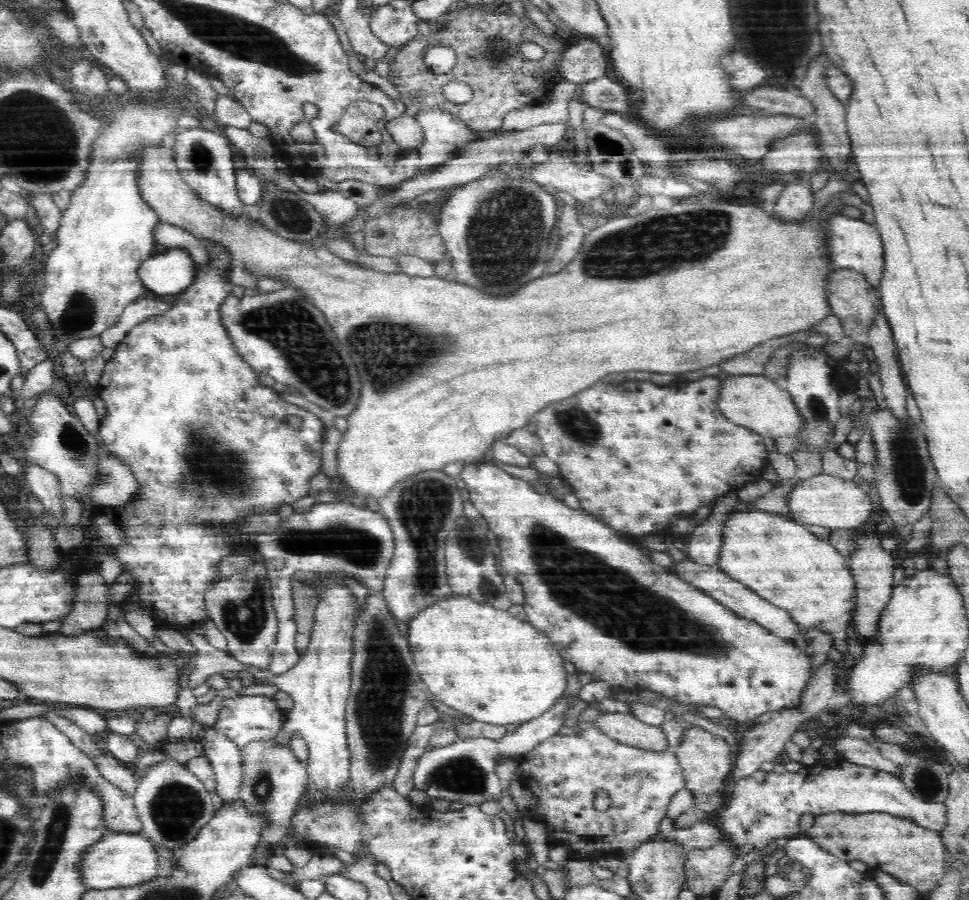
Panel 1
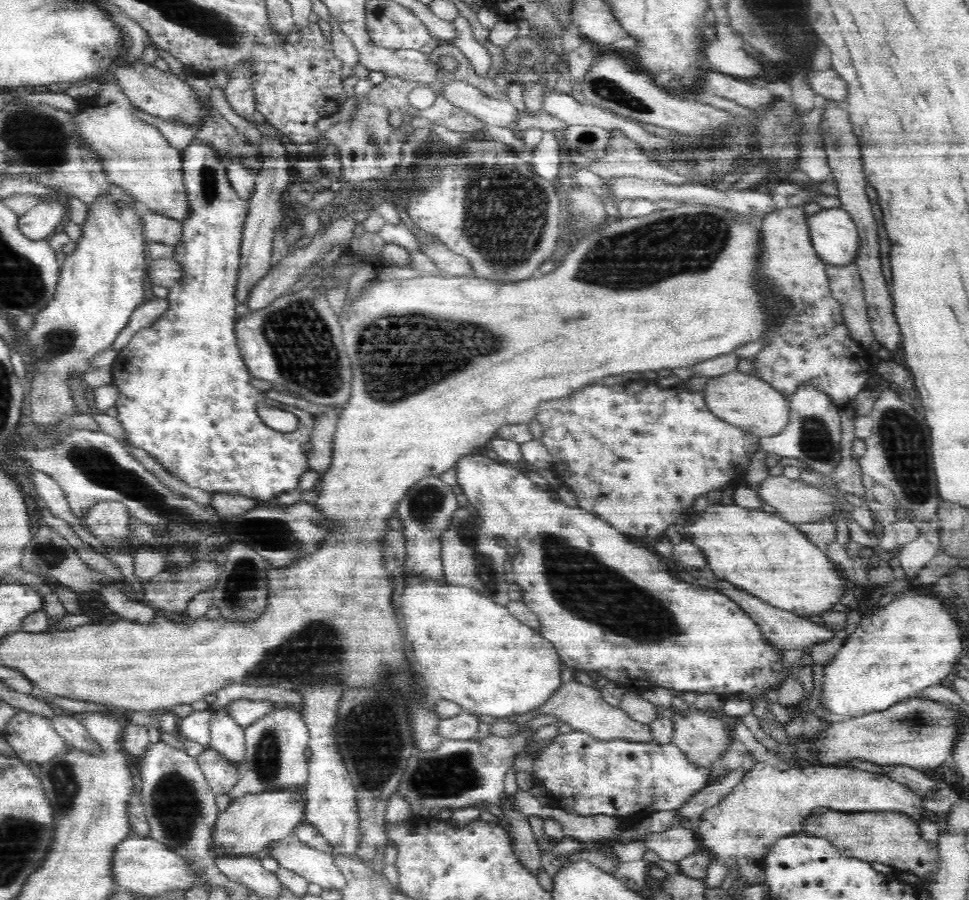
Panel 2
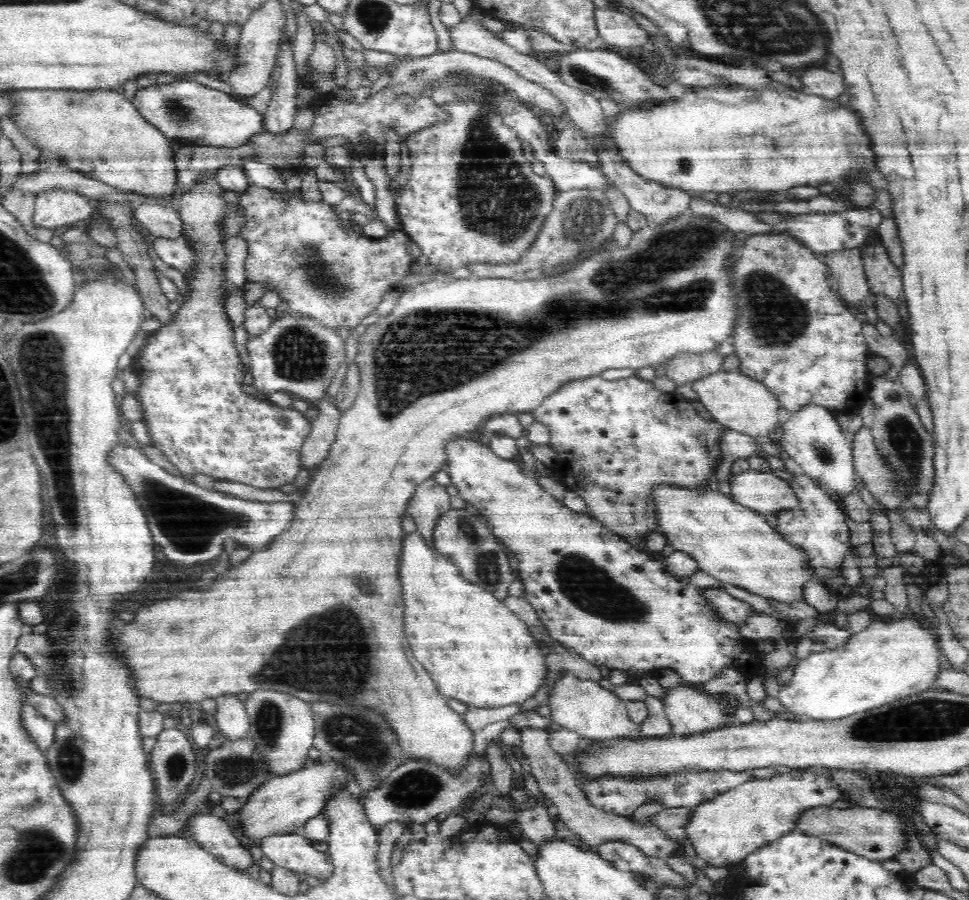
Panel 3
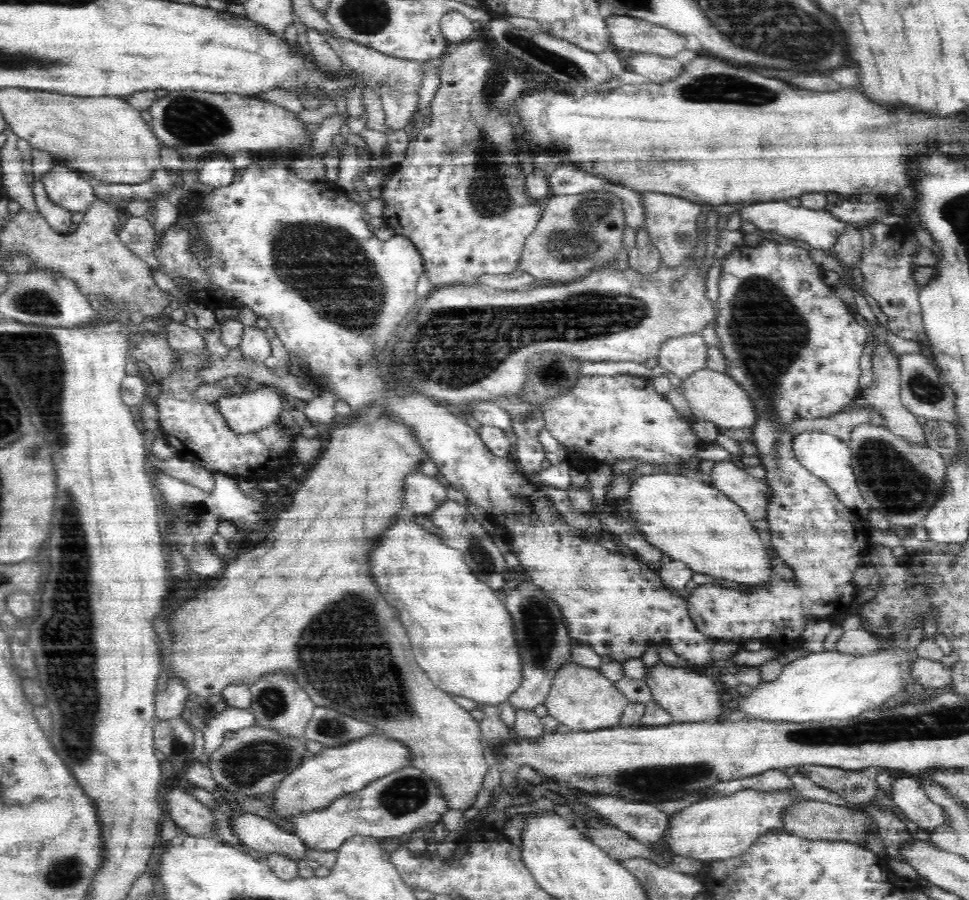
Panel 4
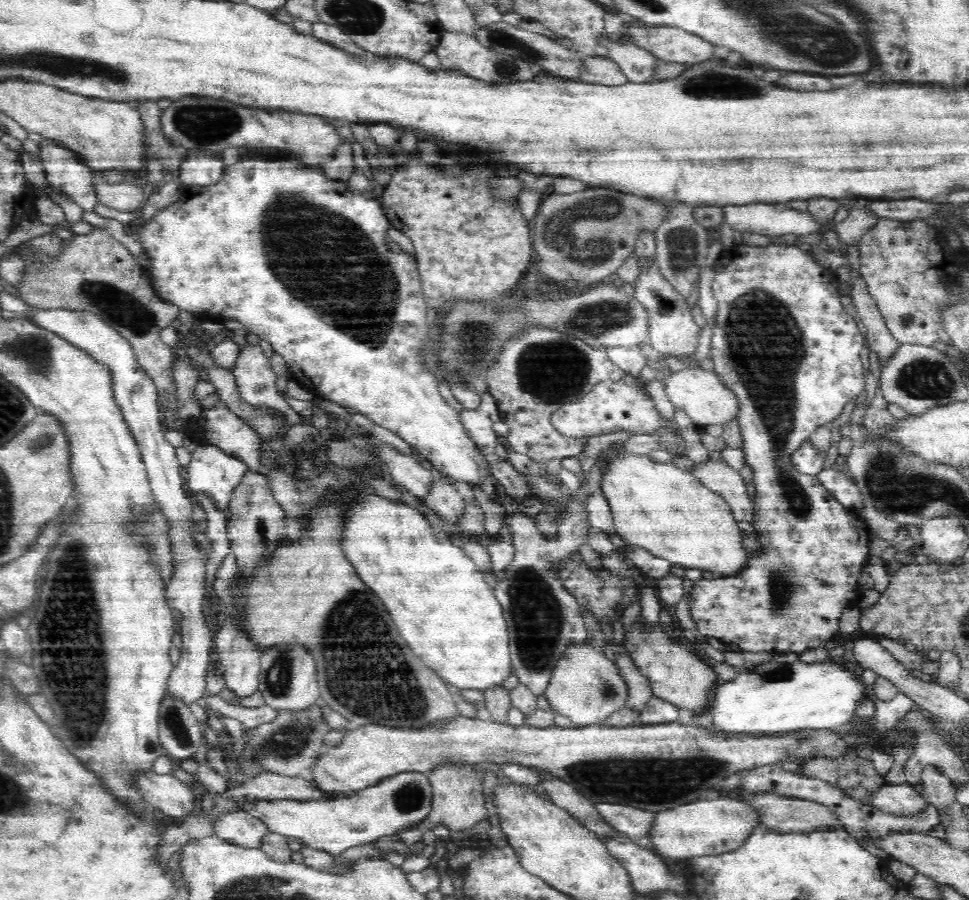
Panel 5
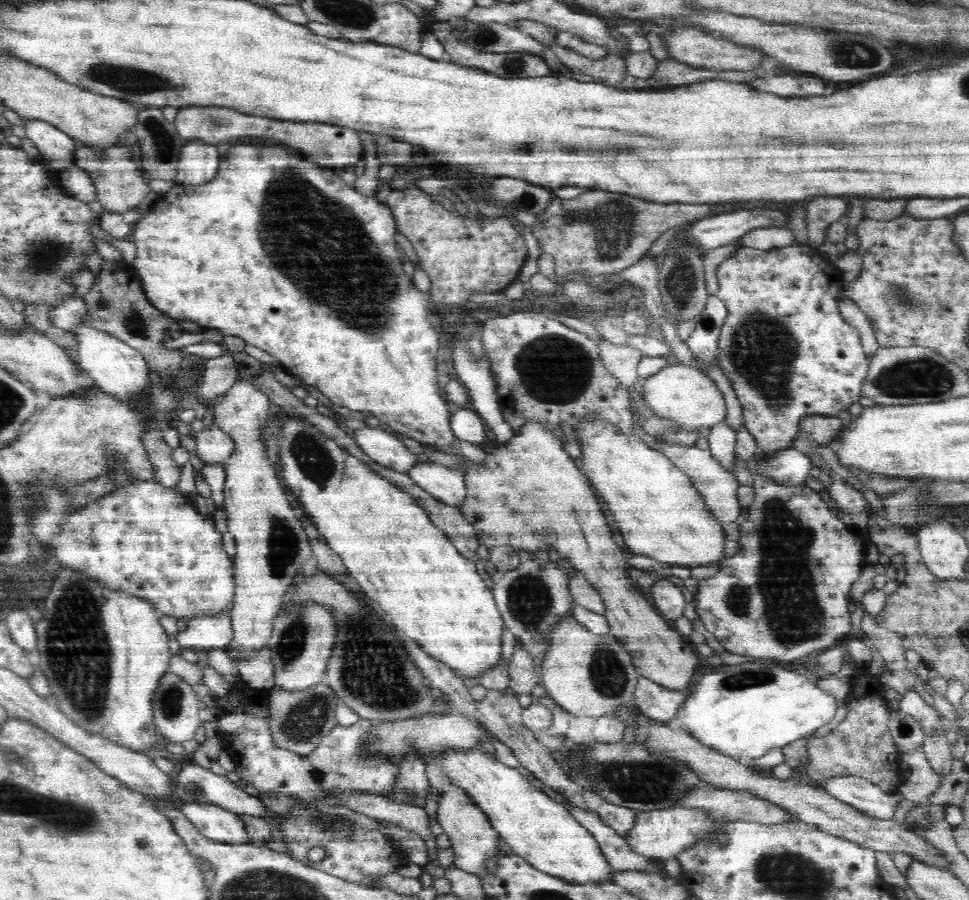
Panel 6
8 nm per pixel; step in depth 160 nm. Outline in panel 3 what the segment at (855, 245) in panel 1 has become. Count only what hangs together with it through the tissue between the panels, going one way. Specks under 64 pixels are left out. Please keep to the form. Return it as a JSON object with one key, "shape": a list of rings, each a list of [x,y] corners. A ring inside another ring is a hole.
{"shape":[[[844,208],[838,212],[814,212],[807,215],[786,215],[788,220],[779,225],[780,230],[794,235],[807,245],[814,253],[823,257],[830,252],[856,250],[865,242],[869,229],[877,229],[882,217],[877,209],[862,211],[854,208]]]}

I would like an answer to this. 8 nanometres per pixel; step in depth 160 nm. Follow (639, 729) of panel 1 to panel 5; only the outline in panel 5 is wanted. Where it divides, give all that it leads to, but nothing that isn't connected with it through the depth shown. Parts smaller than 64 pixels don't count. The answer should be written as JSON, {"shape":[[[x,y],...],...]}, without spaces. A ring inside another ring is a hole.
{"shape":[[[585,642],[584,645],[568,649],[553,670],[552,678],[545,692],[550,709],[568,718],[574,727],[603,724],[610,716],[625,708],[628,700],[628,687],[615,663],[604,654],[595,652]]]}

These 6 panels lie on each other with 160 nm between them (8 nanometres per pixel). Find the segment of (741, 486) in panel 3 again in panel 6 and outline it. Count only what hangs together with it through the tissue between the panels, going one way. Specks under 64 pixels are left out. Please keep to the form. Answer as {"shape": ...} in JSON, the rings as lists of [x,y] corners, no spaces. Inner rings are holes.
{"shape":[[[658,444],[658,449],[661,449],[682,472],[685,472],[695,484],[695,487],[703,493],[704,498],[708,504],[711,504],[712,511],[716,513],[716,519],[720,522],[729,523],[734,522],[740,518],[741,512],[744,509],[740,502],[738,491],[740,484],[736,475],[720,464],[712,455],[709,449],[698,448],[695,445],[688,447],[668,447],[668,445]]]}

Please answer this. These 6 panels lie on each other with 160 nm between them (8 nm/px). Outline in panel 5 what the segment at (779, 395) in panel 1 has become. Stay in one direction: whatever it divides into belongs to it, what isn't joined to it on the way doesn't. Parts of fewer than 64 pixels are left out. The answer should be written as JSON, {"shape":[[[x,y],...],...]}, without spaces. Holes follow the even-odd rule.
{"shape":[[[686,368],[680,372],[671,373],[664,379],[666,392],[673,406],[684,409],[691,420],[703,428],[710,424],[726,424],[736,421],[740,412],[740,401],[736,393],[723,383],[714,370],[706,368]]]}

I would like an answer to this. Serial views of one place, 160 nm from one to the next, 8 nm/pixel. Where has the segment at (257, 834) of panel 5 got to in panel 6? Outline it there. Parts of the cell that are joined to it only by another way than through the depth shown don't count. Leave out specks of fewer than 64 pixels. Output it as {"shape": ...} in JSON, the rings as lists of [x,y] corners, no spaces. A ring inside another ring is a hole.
{"shape":[[[210,803],[180,804],[186,818],[208,839],[222,843],[251,843],[242,815]]]}

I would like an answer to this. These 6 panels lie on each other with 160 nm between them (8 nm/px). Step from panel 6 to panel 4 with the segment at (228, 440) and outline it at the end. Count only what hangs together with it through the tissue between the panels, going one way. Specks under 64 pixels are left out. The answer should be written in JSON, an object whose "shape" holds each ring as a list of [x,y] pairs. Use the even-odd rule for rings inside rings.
{"shape":[[[260,383],[257,390],[241,395],[223,396],[217,400],[217,403],[220,412],[236,432],[250,432],[264,428],[266,424],[279,418],[282,395],[276,383]]]}

